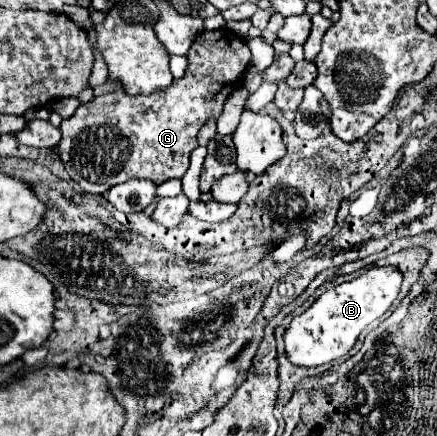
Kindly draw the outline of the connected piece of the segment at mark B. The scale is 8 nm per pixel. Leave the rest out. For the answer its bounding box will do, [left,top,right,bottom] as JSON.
[284,268,402,366]

